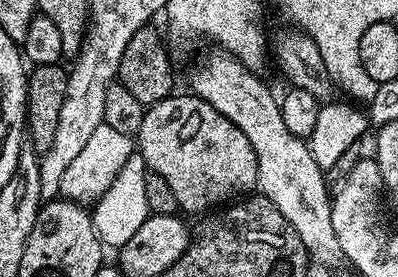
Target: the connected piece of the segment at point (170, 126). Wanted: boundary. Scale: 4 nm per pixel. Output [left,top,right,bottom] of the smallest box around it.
[136,94,258,215]

